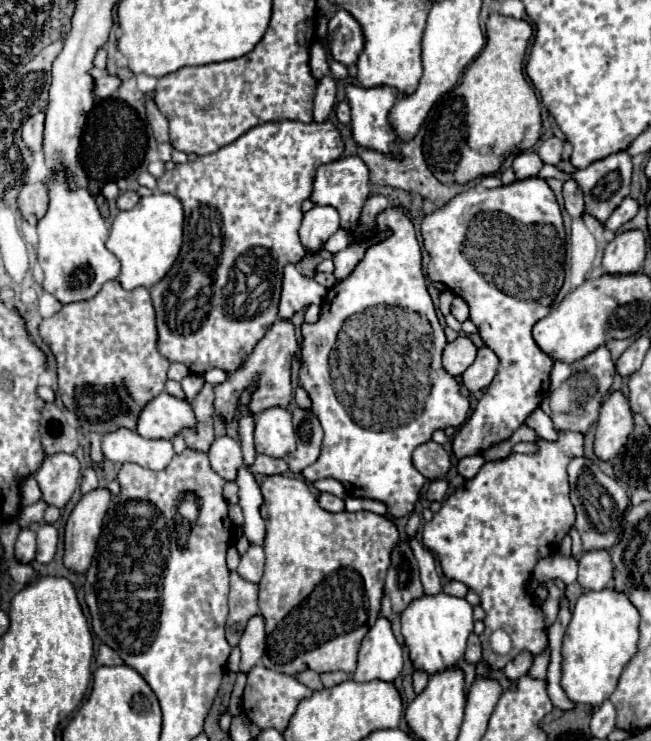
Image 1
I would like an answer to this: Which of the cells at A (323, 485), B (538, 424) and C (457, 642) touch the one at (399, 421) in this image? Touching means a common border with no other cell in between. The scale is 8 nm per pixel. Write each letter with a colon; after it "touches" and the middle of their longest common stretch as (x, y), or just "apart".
A: touches (335, 479)
B: apart
C: apart

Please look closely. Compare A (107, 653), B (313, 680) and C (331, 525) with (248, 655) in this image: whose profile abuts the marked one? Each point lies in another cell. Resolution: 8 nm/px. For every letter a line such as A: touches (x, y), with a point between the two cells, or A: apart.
A: apart
B: apart
C: touches (265, 635)

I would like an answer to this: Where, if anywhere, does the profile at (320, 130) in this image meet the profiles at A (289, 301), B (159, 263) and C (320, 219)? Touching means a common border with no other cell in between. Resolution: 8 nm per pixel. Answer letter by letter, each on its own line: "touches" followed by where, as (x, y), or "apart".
A: touches (281, 287)
B: touches (182, 232)
C: touches (299, 236)

